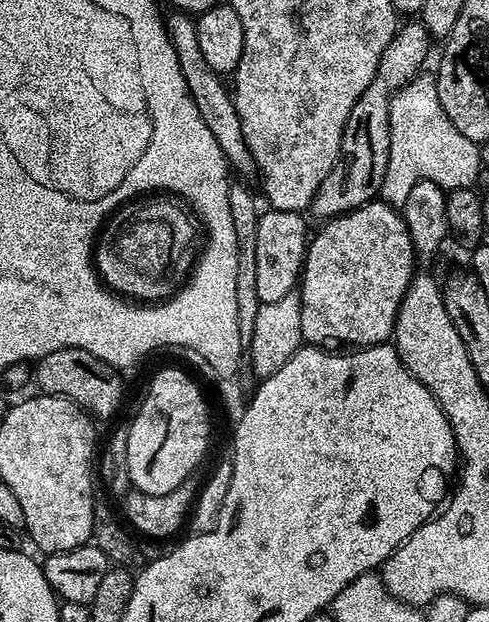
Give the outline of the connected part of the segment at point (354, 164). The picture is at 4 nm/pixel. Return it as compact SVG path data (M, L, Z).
M419 20L405 22L408 23L405 26L403 23L390 40L390 44L386 44L386 52L382 52L378 73L374 76L370 88L366 88L366 92L362 92L362 96L358 96L358 104L354 104L354 108L350 108L350 116L346 120L338 160L334 164L334 168L330 168L330 176L326 176L326 180L322 180L322 188L318 188L310 207L310 214L320 218L319 220L337 218L339 214L356 210L362 204L373 201L384 189L386 164L390 164L390 108L388 105L397 90L400 90L411 78L415 78L425 69L424 61L428 58L428 49L434 45L434 39L428 33L428 29L424 27L423 22Z

